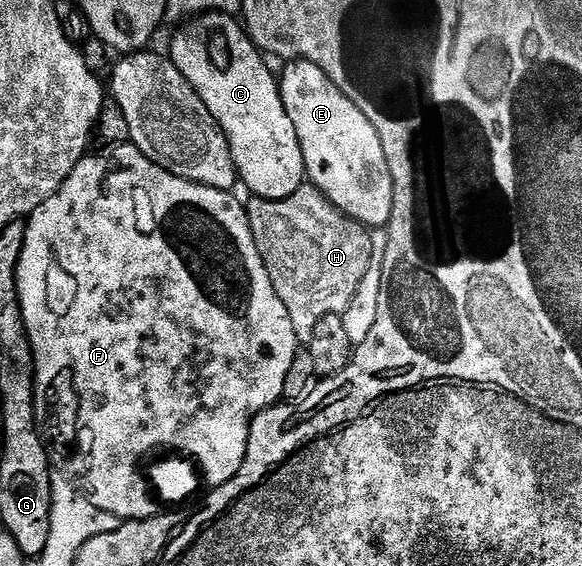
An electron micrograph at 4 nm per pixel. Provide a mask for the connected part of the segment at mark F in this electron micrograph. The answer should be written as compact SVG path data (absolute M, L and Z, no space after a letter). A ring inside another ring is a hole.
M132 143L114 144L105 150L107 150L106 153L101 153L98 157L92 157L92 155L82 157L75 167L75 171L71 171L71 175L67 175L63 187L59 187L59 191L55 191L55 195L51 195L51 199L47 199L35 212L29 214L25 226L23 251L17 264L17 294L21 304L21 318L27 327L27 335L33 352L35 377L39 382L33 386L33 402L35 405L45 405L45 401L49 401L49 405L45 405L45 409L53 409L53 421L57 421L57 433L65 433L65 429L69 429L69 433L73 433L73 425L77 425L77 441L81 441L79 447L81 453L77 453L77 461L73 461L73 485L87 500L95 503L95 507L99 507L99 511L111 511L111 515L130 521L145 521L148 517L160 517L162 512L167 510L169 497L173 497L173 493L185 493L185 497L189 497L189 493L193 493L193 489L197 489L197 485L217 485L217 481L229 481L229 473L233 473L233 469L244 470L246 468L245 456L247 455L247 443L249 442L249 424L264 409L268 409L269 406L278 404L282 400L283 383L287 383L287 371L291 371L291 363L297 357L299 342L295 331L291 327L287 307L283 307L283 301L279 299L279 295L267 275L263 259L255 247L255 239L249 226L249 215L246 206L244 204L240 205L233 198L234 194L232 192L223 189L212 189L187 179L179 179L175 175L163 171L163 167L151 163L151 159L143 156ZM57 373L65 373L65 377L73 377L73 387L69 389L49 389L49 393L45 393L45 388L42 385L50 385L57 377ZM181 477L185 477L185 485L177 485L177 481L181 481Z

